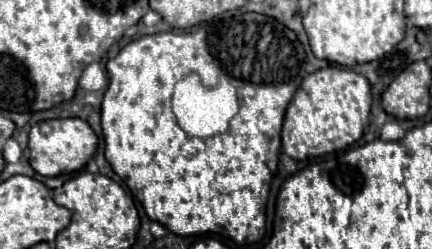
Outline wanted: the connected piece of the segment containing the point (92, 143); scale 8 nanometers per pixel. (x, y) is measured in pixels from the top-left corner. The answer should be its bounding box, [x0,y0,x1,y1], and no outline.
[30,117,98,177]

